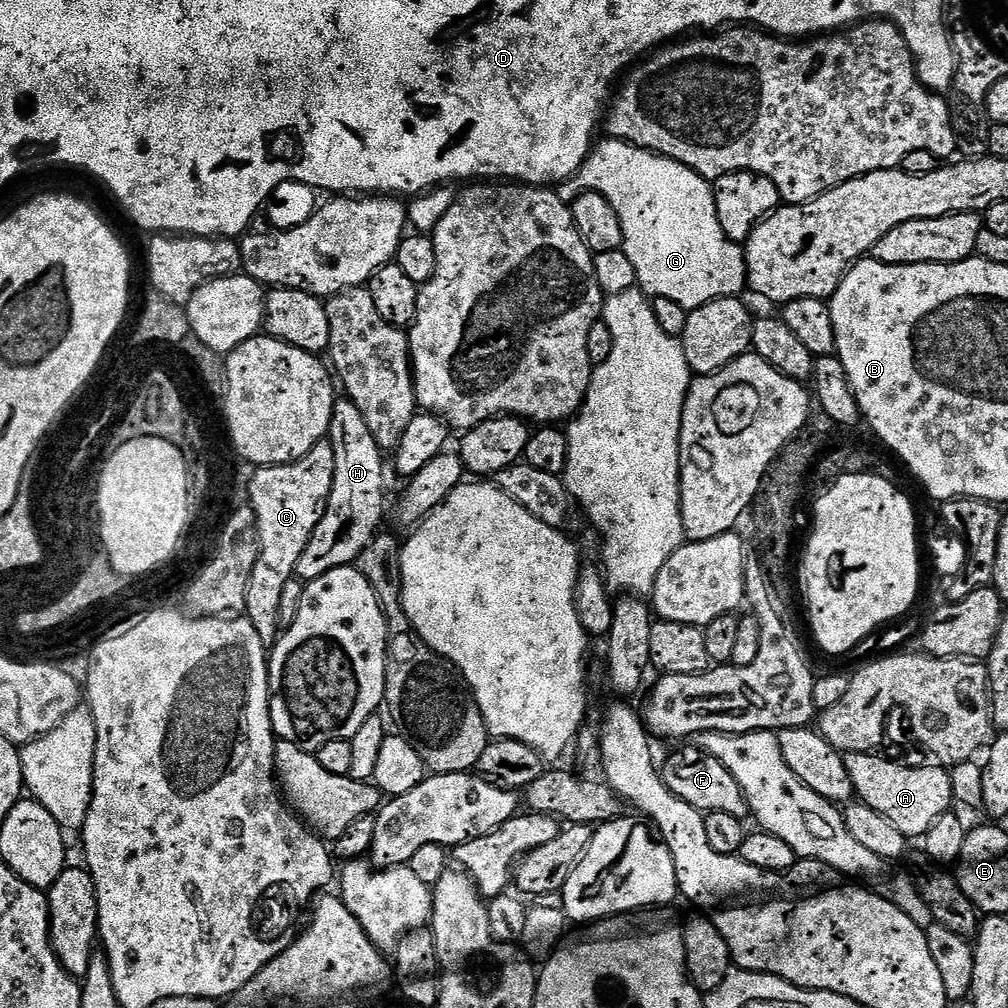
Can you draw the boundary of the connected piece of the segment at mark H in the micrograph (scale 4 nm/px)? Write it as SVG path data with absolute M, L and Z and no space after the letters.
M347 398L337 399L332 408L332 417L326 439L334 446L334 474L328 495L328 503L320 513L320 520L314 526L314 534L306 542L306 550L298 558L296 576L307 582L326 574L335 568L351 565L362 554L362 550L377 535L380 519L384 516L384 460L378 442L374 442L374 434L370 434L358 406Z

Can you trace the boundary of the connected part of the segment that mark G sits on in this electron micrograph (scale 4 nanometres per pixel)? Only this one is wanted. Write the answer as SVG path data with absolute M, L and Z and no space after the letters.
M604 138L588 153L578 171L579 178L581 189L602 194L606 202L614 206L614 214L618 214L618 222L622 222L622 251L634 266L637 285L649 297L670 298L670 302L678 302L678 306L691 310L717 300L719 296L739 297L740 291L745 291L748 271L744 249L739 243L726 238L718 222L713 185L703 176L670 158L636 148L624 140Z

